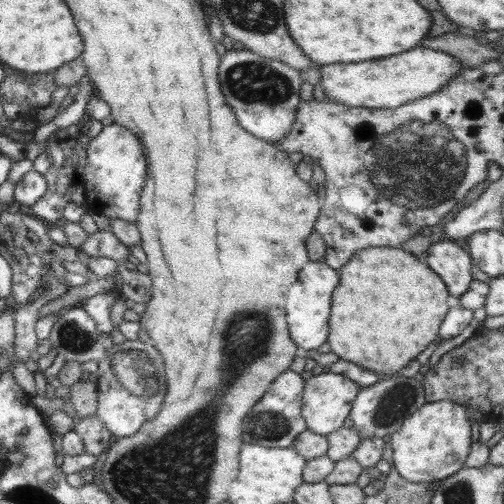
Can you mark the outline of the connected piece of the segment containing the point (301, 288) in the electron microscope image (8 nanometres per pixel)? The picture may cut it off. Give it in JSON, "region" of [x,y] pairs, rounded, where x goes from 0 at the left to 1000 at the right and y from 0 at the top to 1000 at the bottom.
{"region":[[[611,518],[591,544],[591,556],[579,563],[579,575],[567,595],[567,639],[583,683],[603,694],[629,694],[651,671],[651,631],[655,631],[659,581],[671,567],[675,550],[669,536],[645,518]]]}

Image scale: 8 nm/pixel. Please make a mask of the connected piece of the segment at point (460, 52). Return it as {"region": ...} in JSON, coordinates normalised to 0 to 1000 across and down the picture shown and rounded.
{"region":[[[893,65],[873,73],[845,73],[839,91],[873,99],[905,115],[921,133],[956,133],[962,123],[990,119],[994,99],[976,95],[972,89],[950,87],[944,77],[913,67]]]}

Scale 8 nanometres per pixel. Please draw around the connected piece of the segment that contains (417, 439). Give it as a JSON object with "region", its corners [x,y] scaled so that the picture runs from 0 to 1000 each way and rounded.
{"region":[[[895,796],[843,800],[774,865],[782,929],[813,956],[877,954],[923,925],[937,883],[929,813]]]}

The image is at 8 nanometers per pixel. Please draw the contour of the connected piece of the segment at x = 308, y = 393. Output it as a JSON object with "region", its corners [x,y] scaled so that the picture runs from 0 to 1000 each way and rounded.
{"region":[[[633,732],[625,744],[605,756],[597,825],[607,835],[609,851],[643,867],[683,847],[692,827],[698,802],[712,782],[714,768],[687,746]]]}

